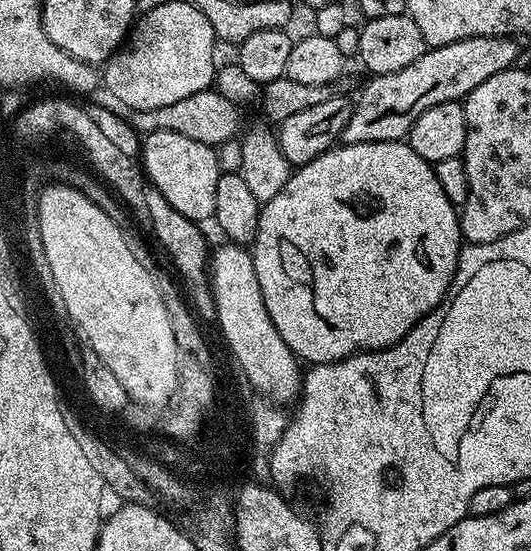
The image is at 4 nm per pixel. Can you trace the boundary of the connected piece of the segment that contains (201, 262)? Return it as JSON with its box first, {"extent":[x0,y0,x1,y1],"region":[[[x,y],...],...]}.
{"extent":[89,102,215,314],"region":[[[89,102],[89,114],[95,122],[99,122],[99,128],[103,130],[103,134],[113,140],[117,146],[117,150],[131,162],[131,166],[135,168],[137,176],[141,182],[145,182],[145,198],[147,198],[147,204],[149,204],[149,216],[151,220],[155,220],[155,228],[157,228],[157,234],[161,236],[161,242],[165,242],[165,246],[169,246],[169,251],[165,253],[166,259],[171,259],[175,263],[177,271],[183,275],[183,280],[187,283],[187,288],[191,291],[191,296],[195,299],[194,307],[201,311],[207,312],[207,314],[214,313],[215,301],[211,295],[211,289],[209,287],[209,247],[207,248],[207,240],[203,237],[203,232],[196,221],[185,218],[177,210],[173,210],[173,206],[169,206],[169,202],[165,202],[165,198],[157,189],[154,184],[147,179],[147,174],[143,170],[143,162],[141,159],[141,140],[137,135],[134,128],[126,119],[123,120],[119,116],[114,116],[107,108],[100,108],[100,105],[95,102]]]}

